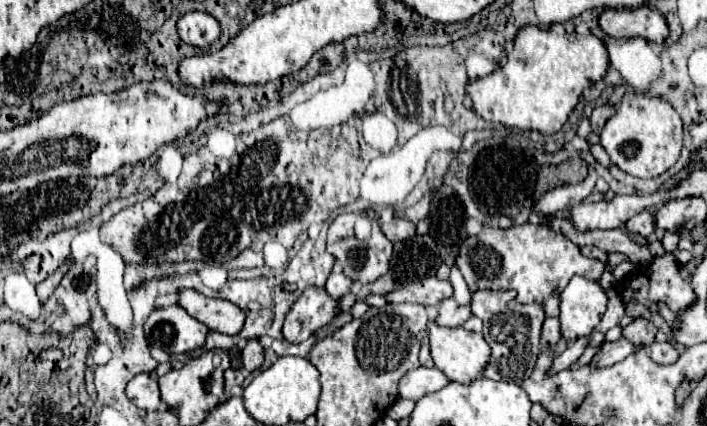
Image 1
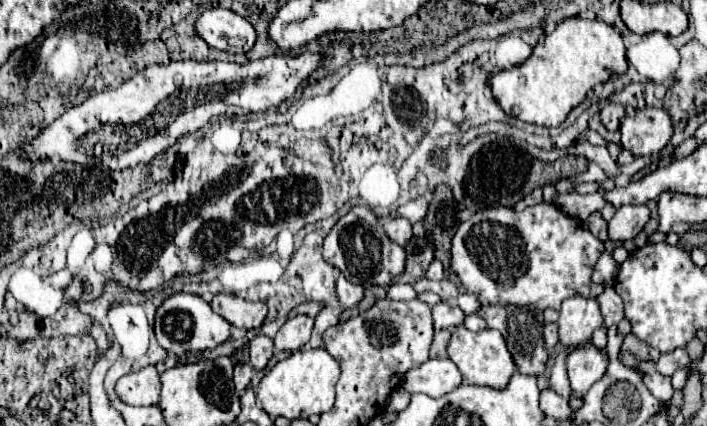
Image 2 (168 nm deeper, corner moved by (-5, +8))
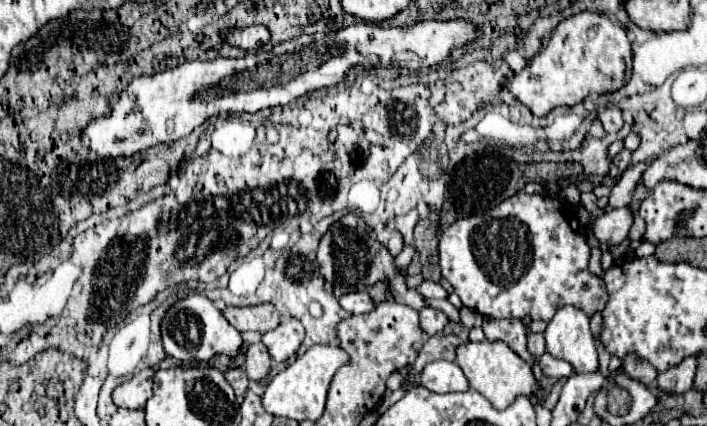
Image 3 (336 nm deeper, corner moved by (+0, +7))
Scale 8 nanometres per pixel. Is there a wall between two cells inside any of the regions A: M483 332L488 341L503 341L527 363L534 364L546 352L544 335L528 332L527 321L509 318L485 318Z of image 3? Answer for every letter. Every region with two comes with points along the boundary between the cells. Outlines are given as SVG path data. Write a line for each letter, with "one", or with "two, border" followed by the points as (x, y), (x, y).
A: two, border (528, 332), (526, 348), (535, 360)

